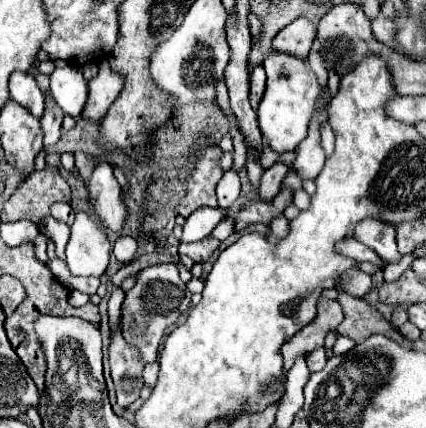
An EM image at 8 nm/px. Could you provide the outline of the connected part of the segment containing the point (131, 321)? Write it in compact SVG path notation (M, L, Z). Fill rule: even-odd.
M174 263L154 265L138 275L136 285L126 293L126 299L122 303L122 335L128 343L140 349L144 363L152 363L158 359L158 347L162 343L166 327L174 325L178 317L188 309L190 297L192 293L178 277L178 269Z

